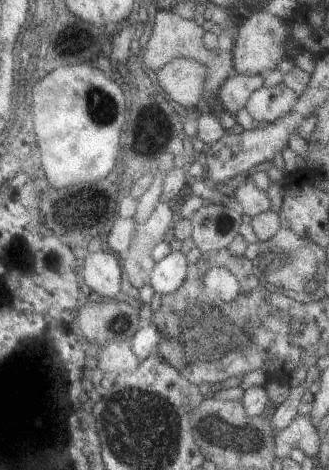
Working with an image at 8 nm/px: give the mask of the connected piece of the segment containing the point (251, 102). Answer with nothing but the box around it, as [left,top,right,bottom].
[245,83,297,123]

